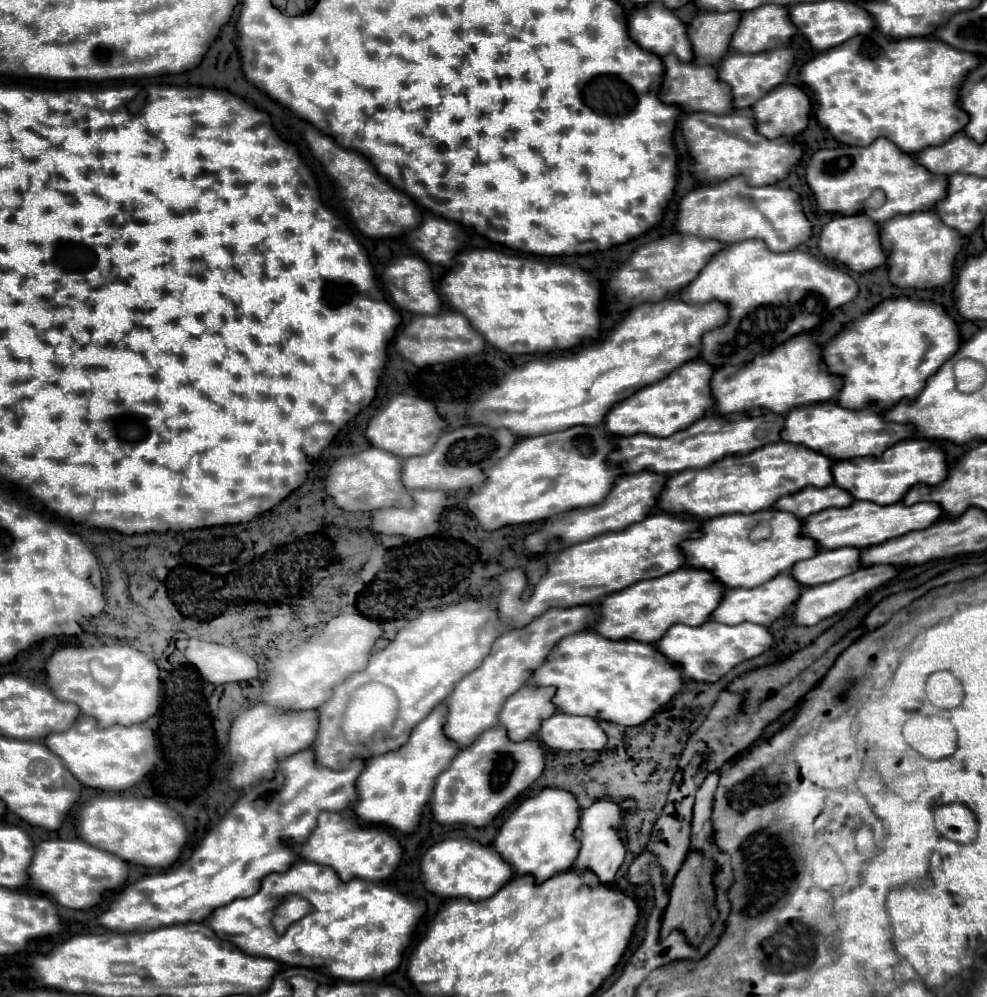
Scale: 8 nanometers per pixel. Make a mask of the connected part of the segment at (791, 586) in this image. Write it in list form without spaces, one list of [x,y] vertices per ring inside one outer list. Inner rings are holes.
[[[780,573],[776,579],[770,579],[768,583],[760,585],[760,587],[752,587],[752,589],[728,589],[718,605],[718,609],[714,611],[712,619],[726,623],[726,625],[738,625],[744,621],[750,623],[758,623],[758,625],[772,625],[778,617],[790,613],[794,609],[794,603],[798,601],[802,591],[802,585],[790,575],[790,573]]]

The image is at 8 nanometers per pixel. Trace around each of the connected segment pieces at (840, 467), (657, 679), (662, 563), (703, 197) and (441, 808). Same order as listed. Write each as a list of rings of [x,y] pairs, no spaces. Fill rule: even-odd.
[[[914,437],[892,445],[880,457],[836,461],[832,467],[832,475],[834,475],[834,483],[846,489],[854,499],[874,501],[878,505],[892,505],[892,503],[900,503],[916,483],[926,483],[926,485],[942,483],[948,477],[948,463],[946,463],[946,453],[938,441]]]
[[[594,629],[572,633],[560,641],[560,645],[552,651],[552,655],[538,667],[532,675],[530,685],[556,685],[554,703],[560,711],[568,715],[588,715],[594,719],[604,719],[610,723],[618,723],[624,727],[642,725],[648,721],[662,705],[666,705],[680,689],[682,689],[682,669],[678,663],[668,661],[656,645],[632,641],[632,639],[606,639]]]
[[[652,513],[648,515],[644,521],[632,523],[622,531],[612,531],[612,533],[602,533],[590,541],[584,543],[576,543],[572,547],[566,547],[558,553],[558,559],[550,559],[548,565],[548,573],[540,579],[540,583],[536,583],[534,593],[528,601],[522,601],[520,595],[526,587],[526,575],[524,569],[510,569],[504,575],[498,577],[498,583],[502,587],[502,591],[496,597],[496,607],[500,611],[500,619],[502,619],[502,627],[504,629],[512,629],[512,627],[524,627],[524,623],[530,623],[536,615],[542,615],[544,611],[548,611],[550,607],[574,607],[576,603],[596,603],[602,597],[622,591],[626,587],[630,587],[636,581],[642,579],[654,579],[654,577],[662,577],[666,573],[672,573],[680,567],[686,565],[686,555],[682,551],[682,541],[686,539],[696,539],[702,535],[702,519],[696,515],[670,515],[670,513]]]
[[[732,177],[714,185],[700,185],[680,201],[676,229],[684,235],[738,243],[744,239],[764,239],[772,251],[792,251],[812,237],[812,223],[804,215],[800,195],[778,185],[750,187],[744,177]]]
[[[500,725],[484,731],[484,735],[480,735],[472,745],[460,749],[450,767],[436,779],[432,797],[436,821],[442,825],[490,825],[510,801],[514,801],[542,775],[542,757],[544,749],[534,739],[514,743]]]

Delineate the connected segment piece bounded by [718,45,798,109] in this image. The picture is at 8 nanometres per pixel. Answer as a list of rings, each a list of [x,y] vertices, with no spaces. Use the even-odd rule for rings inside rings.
[[[792,45],[778,47],[778,49],[768,49],[768,51],[754,53],[754,55],[730,53],[728,57],[722,59],[722,63],[718,67],[718,77],[720,77],[720,81],[734,87],[734,105],[736,105],[736,109],[748,109],[758,99],[762,99],[772,87],[786,81],[788,71],[792,69],[792,65],[796,61],[796,55],[798,55],[798,49],[792,47]]]

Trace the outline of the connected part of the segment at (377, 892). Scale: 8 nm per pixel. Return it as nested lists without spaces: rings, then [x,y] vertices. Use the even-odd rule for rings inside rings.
[[[298,861],[286,873],[272,873],[264,877],[262,887],[256,895],[248,899],[236,899],[216,909],[210,915],[208,925],[216,931],[216,935],[220,935],[220,939],[236,943],[248,955],[268,955],[270,959],[276,959],[278,963],[284,965],[322,969],[322,973],[344,981],[374,981],[394,973],[400,967],[402,955],[410,947],[414,939],[414,929],[418,927],[424,913],[426,901],[410,899],[386,885],[371,883],[358,877],[342,883],[342,879],[336,875],[332,867],[310,861]],[[290,895],[300,895],[302,899],[306,899],[312,905],[312,911],[278,935],[272,927],[272,913]]]

